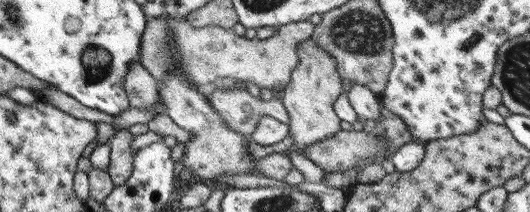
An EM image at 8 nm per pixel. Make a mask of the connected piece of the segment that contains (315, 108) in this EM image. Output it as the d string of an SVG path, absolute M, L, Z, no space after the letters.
M313 38L299 42L296 52L298 64L291 72L289 83L284 87L281 101L289 112L288 125L294 139L291 150L304 155L309 144L321 141L341 130L341 119L335 113L334 103L344 91L343 79L337 71L337 60Z

